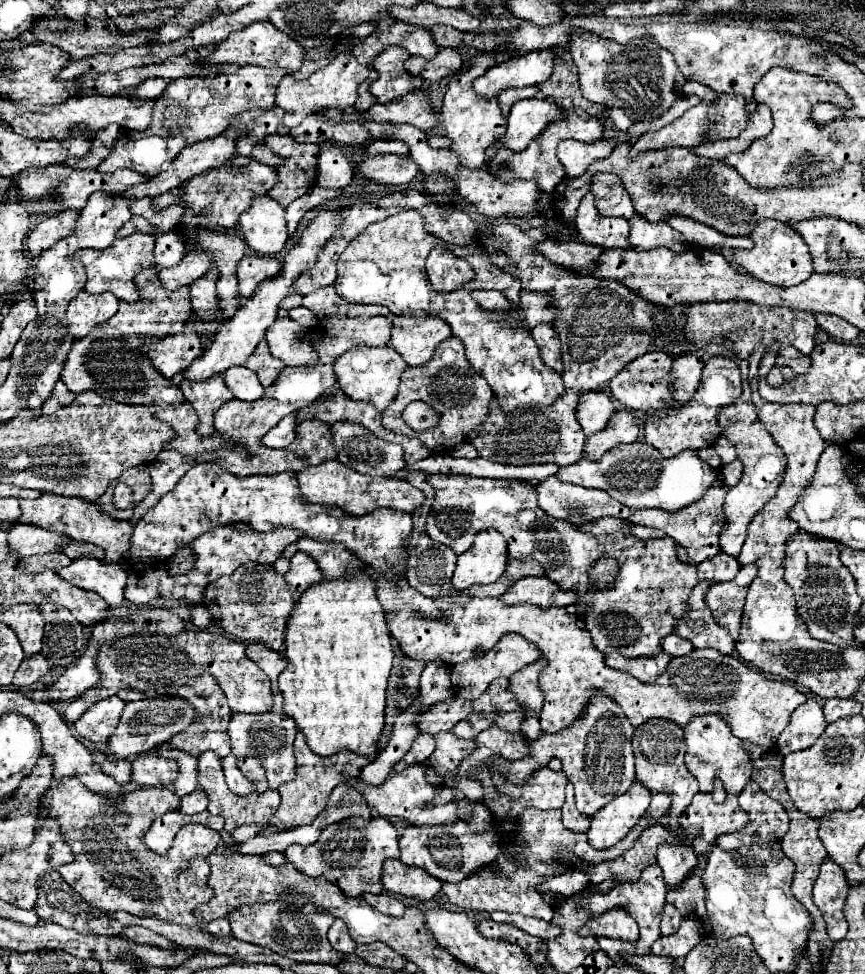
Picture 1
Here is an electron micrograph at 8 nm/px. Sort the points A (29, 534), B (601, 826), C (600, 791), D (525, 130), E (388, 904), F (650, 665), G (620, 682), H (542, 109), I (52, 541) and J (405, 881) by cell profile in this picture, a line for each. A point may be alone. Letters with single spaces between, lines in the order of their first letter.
A I
B
C
D H
E
F
G
J

